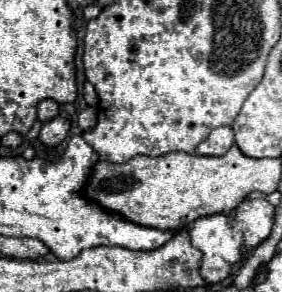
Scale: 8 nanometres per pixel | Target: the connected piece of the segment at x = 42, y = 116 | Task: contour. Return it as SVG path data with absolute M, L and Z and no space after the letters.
M44 99L40 105L38 105L38 119L42 123L54 119L58 115L58 103L54 99Z

